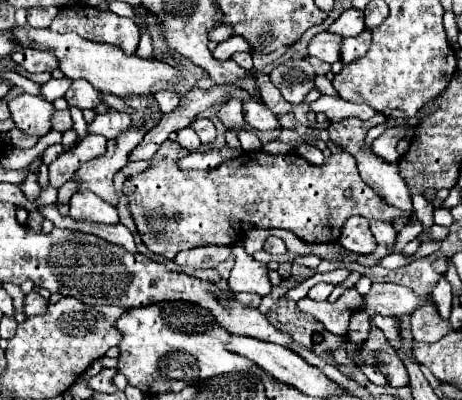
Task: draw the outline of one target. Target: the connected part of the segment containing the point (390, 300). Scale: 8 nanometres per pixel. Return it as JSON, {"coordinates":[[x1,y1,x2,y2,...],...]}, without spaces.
{"coordinates":[[373,283,371,291,363,297,363,303,353,311,367,311,369,317,385,315,385,317,401,317,405,313,413,313,423,303,431,299,417,297,411,289,395,283]]}

